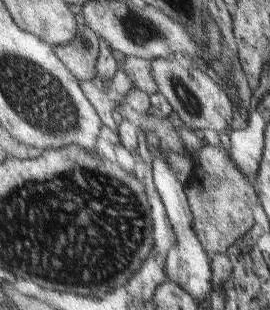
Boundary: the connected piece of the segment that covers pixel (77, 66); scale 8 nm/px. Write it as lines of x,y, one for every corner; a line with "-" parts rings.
87,24
79,25
73,42
53,46
61,62
77,74
78,81
90,81
96,74
96,65
100,56
100,38

